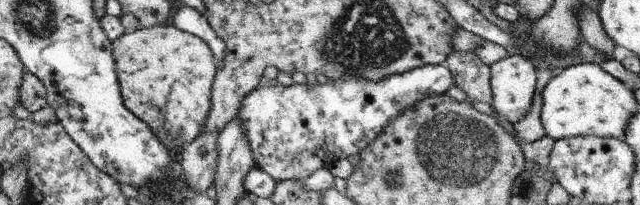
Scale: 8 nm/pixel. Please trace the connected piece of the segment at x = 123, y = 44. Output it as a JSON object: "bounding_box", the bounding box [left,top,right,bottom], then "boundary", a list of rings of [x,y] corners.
{"bounding_box":[112,23,218,152],"boundary":[[[169,23],[127,31],[112,41],[112,49],[123,104],[146,122],[153,134],[172,152],[179,152],[186,144],[193,142],[201,134],[209,116],[213,81],[218,69],[213,52],[205,41]]]}

